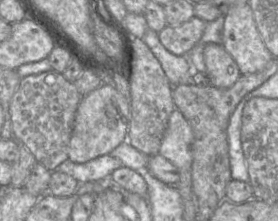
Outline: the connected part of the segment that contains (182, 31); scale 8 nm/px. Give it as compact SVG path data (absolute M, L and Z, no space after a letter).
M196 16L180 25L167 25L158 33L164 47L175 55L187 55L201 39L206 21Z

